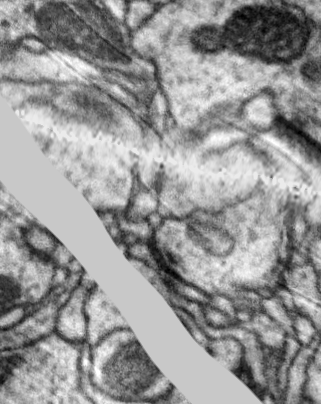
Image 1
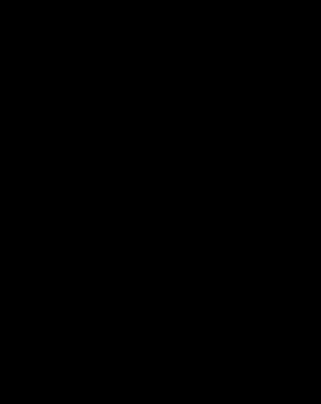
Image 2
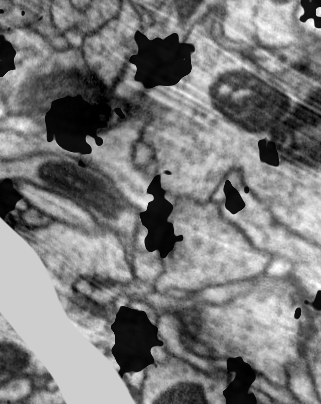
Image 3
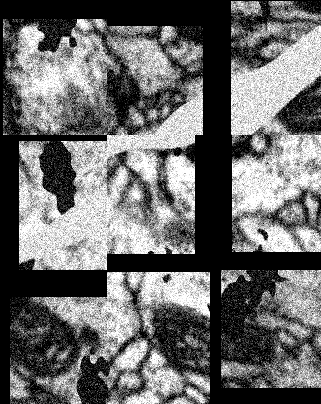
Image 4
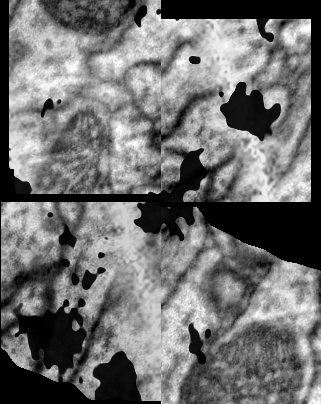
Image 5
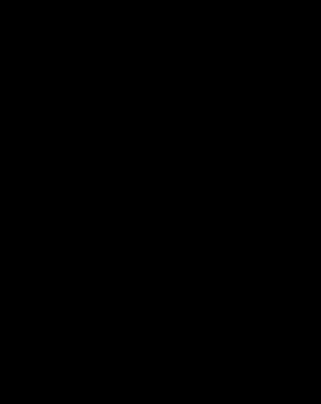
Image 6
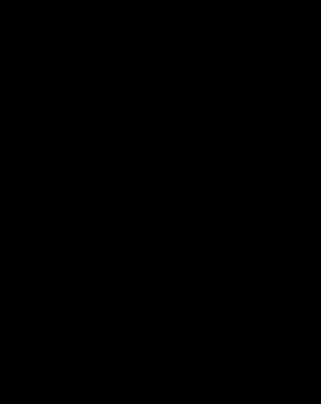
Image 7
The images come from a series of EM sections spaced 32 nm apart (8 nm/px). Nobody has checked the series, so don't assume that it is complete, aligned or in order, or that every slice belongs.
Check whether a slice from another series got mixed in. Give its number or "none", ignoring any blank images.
5

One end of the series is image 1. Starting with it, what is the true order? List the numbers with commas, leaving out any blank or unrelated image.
1, 4, 3

